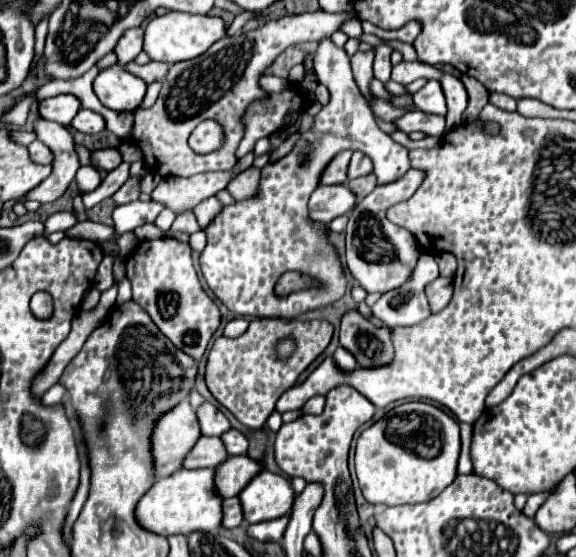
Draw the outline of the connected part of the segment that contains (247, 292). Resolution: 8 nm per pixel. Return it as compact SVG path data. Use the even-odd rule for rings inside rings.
M331 39L319 41L315 51L315 71L319 83L331 93L329 103L315 115L309 131L301 133L291 153L261 169L257 193L249 199L225 205L205 227L207 247L201 253L203 277L215 297L223 301L229 311L240 316L293 319L333 305L345 295L345 269L335 245L329 241L329 229L323 223L313 223L307 211L309 195L319 185L323 167L327 167L339 151L353 149L371 157L377 185L393 183L411 169L407 149L395 143L375 123L369 103L353 79L345 49L335 47ZM285 271L301 271L317 277L320 287L278 299L273 287Z

